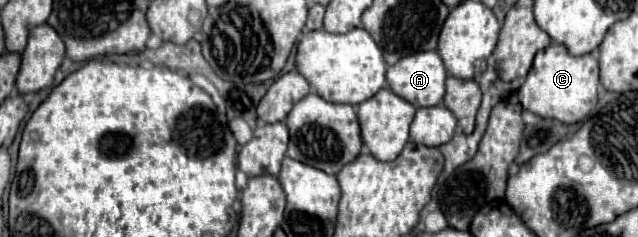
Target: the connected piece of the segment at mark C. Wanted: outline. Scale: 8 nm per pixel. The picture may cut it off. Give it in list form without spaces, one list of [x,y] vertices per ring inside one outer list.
[[[551,44],[537,52],[533,66],[519,88],[522,108],[541,118],[557,118],[563,124],[581,122],[597,104],[599,64],[591,54],[571,56],[565,46]]]

